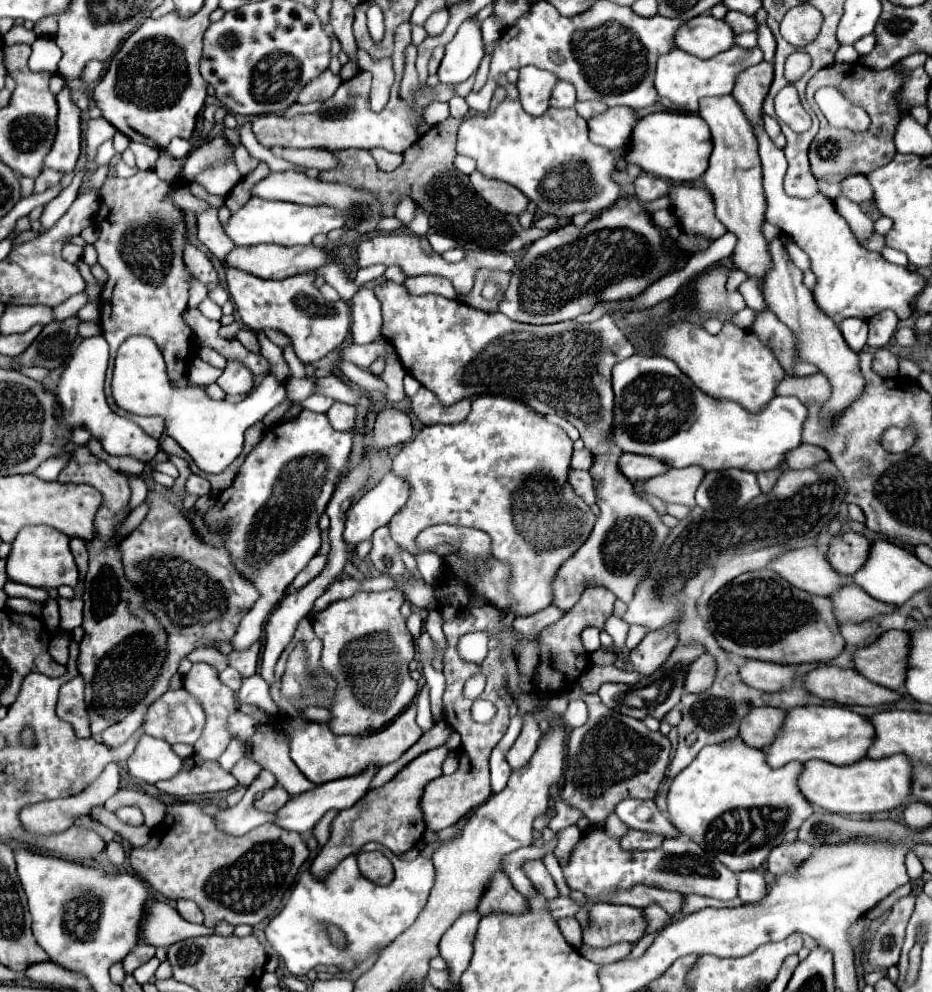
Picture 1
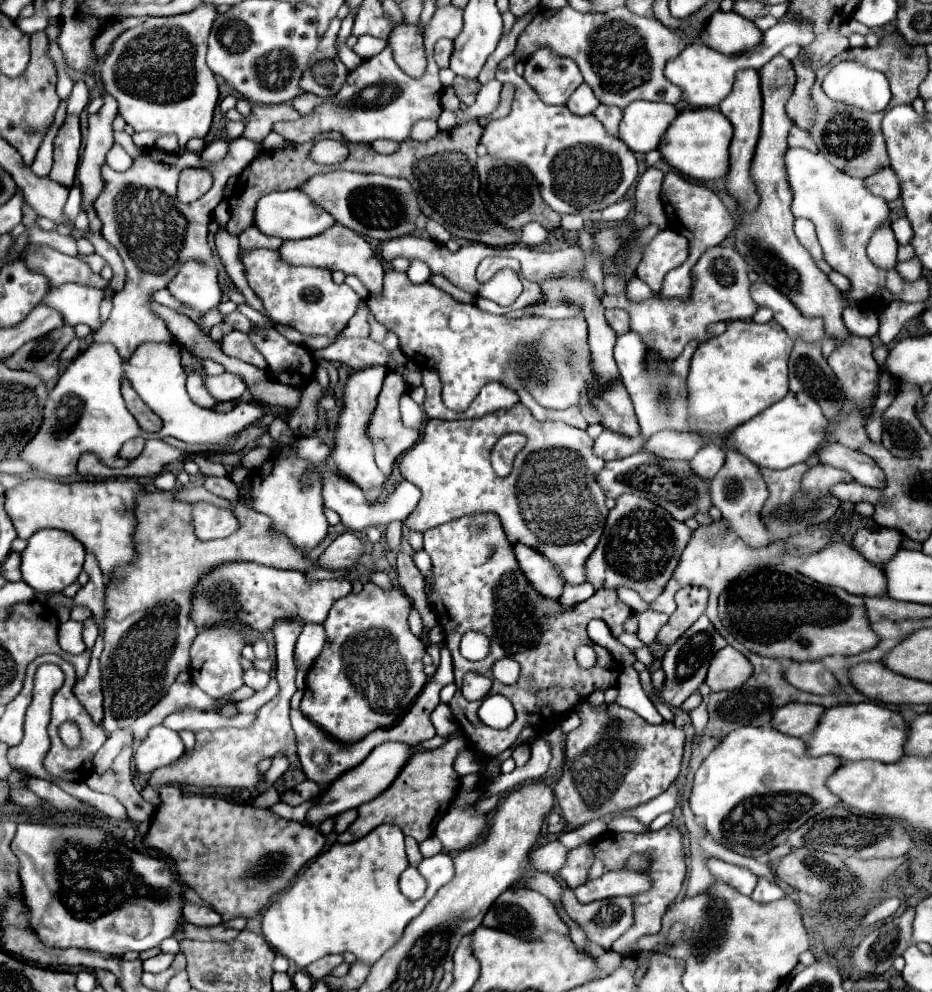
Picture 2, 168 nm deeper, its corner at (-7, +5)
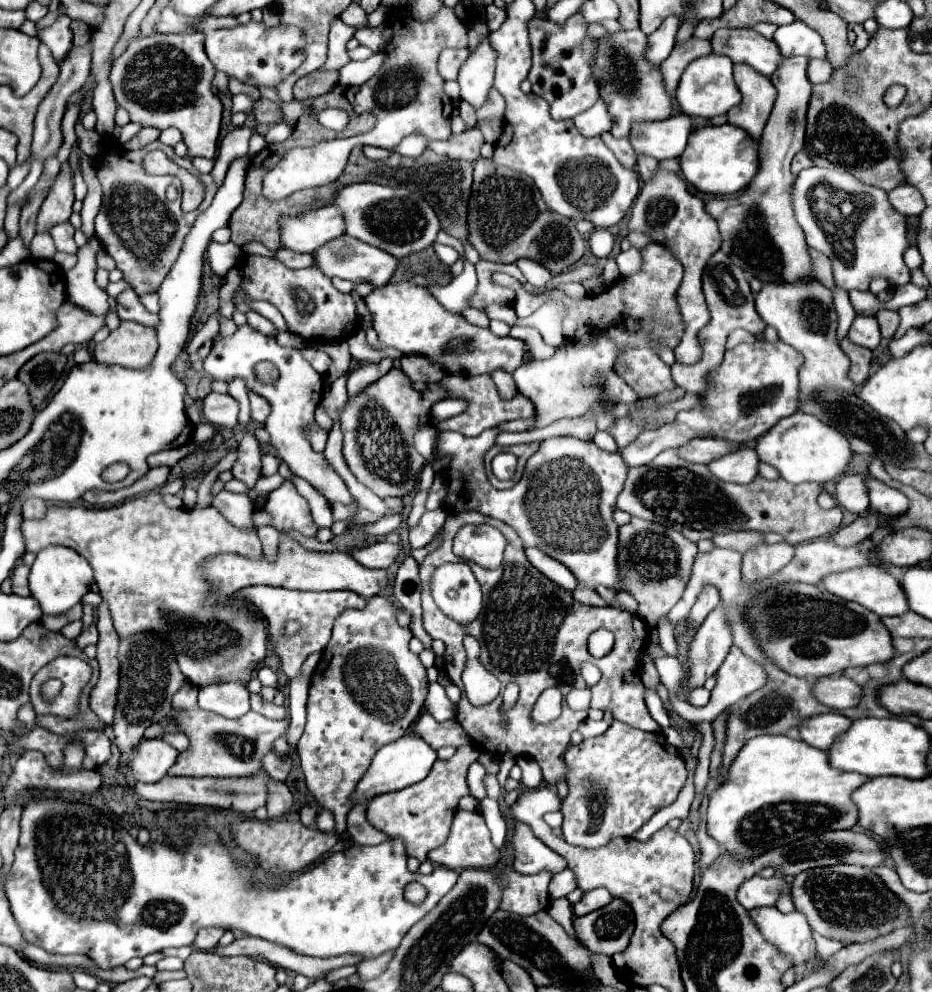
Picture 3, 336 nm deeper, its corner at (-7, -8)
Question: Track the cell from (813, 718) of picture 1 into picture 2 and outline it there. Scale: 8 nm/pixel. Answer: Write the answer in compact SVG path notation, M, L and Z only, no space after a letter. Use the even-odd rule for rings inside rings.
M872 702L848 704L828 708L818 728L806 738L808 750L812 756L834 754L844 760L880 760L880 762L898 762L904 756L904 744L908 738L908 724L900 712Z

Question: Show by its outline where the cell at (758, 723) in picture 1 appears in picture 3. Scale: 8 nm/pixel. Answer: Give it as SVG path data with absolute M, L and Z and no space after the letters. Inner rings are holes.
M822 713L816 717L808 717L798 725L800 739L816 749L828 749L836 735L844 733L852 721L840 713Z

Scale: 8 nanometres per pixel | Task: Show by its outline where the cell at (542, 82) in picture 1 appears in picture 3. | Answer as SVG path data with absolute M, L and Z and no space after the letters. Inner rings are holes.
M580 13L572 15L564 25L556 25L548 19L532 19L528 25L532 45L532 69L528 73L528 81L532 83L532 93L548 101L550 115L554 119L572 119L600 99L598 85L590 71L594 39L588 37L586 25L588 23Z

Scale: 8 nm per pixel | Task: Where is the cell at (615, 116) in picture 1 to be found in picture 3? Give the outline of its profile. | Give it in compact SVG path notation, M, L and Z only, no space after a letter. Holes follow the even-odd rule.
M672 115L662 121L632 123L630 143L636 155L646 155L662 161L680 157L690 133L692 133L690 117Z

